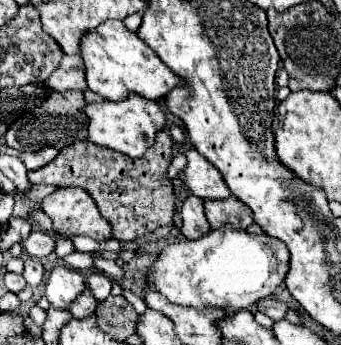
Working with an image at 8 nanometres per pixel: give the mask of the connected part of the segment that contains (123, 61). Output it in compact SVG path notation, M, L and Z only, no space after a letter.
M121 20L101 22L97 30L83 34L79 56L85 64L87 86L105 100L123 100L129 92L149 100L163 100L171 88L183 84L183 80L173 74L135 32L129 32Z

